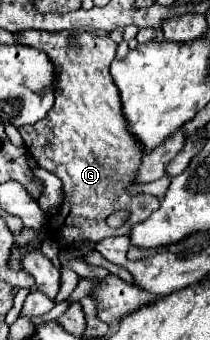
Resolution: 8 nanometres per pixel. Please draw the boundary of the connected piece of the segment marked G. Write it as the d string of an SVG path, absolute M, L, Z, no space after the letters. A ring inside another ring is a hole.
M24 30L24 32L20 32L20 42L28 44L32 48L44 50L48 54L48 58L56 64L54 108L48 112L48 116L44 120L40 120L32 126L18 128L24 138L24 146L26 146L28 154L38 162L38 166L56 174L62 180L64 202L60 204L58 212L46 220L44 230L46 230L48 238L52 238L54 242L62 242L64 246L70 248L72 244L82 244L82 242L98 244L100 240L104 240L108 236L130 234L130 228L134 224L144 222L154 210L158 210L158 198L140 200L140 198L134 198L128 194L128 188L138 184L136 174L138 174L142 158L146 156L146 150L142 148L142 142L134 134L130 134L128 120L124 120L124 112L122 112L120 92L110 76L110 64L116 56L118 44L106 32L90 32L90 30L80 30L80 32L74 32L74 30L62 30L62 32ZM140 202L146 202L146 206L142 208ZM124 208L130 212L128 222L116 230L110 228L106 224L106 218L112 212L124 210Z

